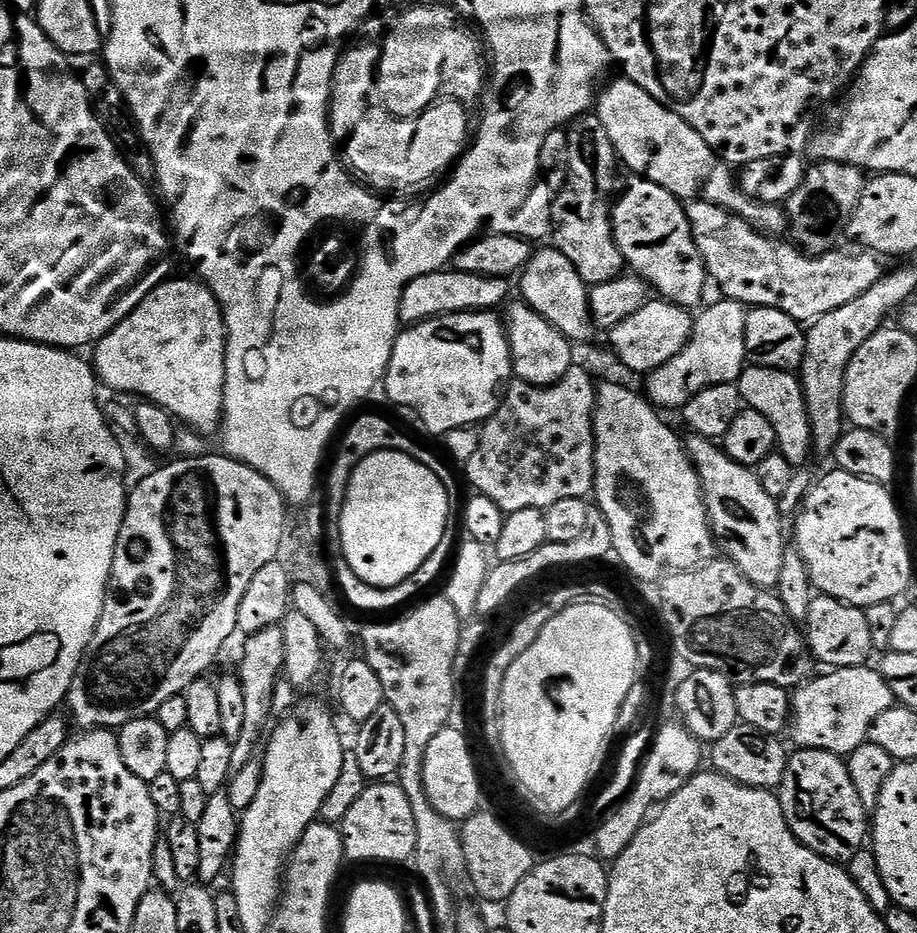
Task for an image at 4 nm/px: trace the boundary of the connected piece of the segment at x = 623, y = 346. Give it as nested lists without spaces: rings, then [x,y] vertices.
[[[663,298],[649,299],[647,304],[638,310],[638,314],[630,314],[626,322],[618,322],[618,326],[610,329],[612,343],[610,348],[617,358],[628,367],[629,373],[647,374],[658,366],[670,362],[686,346],[692,336],[694,316],[691,311],[677,304],[669,304]]]

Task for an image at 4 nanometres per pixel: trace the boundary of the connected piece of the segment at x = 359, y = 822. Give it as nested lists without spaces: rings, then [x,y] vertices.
[[[372,782],[364,793],[350,806],[342,821],[344,855],[351,860],[381,860],[384,864],[396,864],[399,860],[413,859],[416,851],[414,813],[410,811],[410,798],[402,794],[399,783]]]

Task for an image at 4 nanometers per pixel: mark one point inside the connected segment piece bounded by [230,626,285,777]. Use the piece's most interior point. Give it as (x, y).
(263, 657)

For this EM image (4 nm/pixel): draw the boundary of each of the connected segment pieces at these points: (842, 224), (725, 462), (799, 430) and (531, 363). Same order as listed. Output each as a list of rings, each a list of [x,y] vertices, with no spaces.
[[[829,160],[813,163],[802,186],[798,186],[798,190],[794,190],[794,194],[790,194],[786,201],[790,232],[796,235],[795,243],[812,254],[837,247],[843,241],[840,239],[852,227],[852,219],[858,210],[865,183],[865,173],[849,164]]]
[[[695,434],[689,435],[689,440],[686,440],[688,456],[692,460],[692,464],[696,467],[696,472],[700,475],[700,485],[704,488],[704,501],[706,502],[706,510],[708,511],[708,524],[712,527],[712,535],[716,537],[716,543],[722,549],[723,555],[735,564],[736,569],[749,580],[750,583],[756,584],[760,588],[769,590],[775,589],[779,575],[782,574],[782,558],[786,551],[786,543],[784,544],[784,524],[785,517],[780,514],[780,505],[774,498],[770,498],[770,494],[766,494],[766,490],[762,490],[762,482],[758,482],[755,471],[753,469],[742,466],[738,462],[734,462],[734,458],[730,458],[724,453],[723,447],[717,446],[713,441],[707,440],[705,436]]]
[[[749,365],[737,380],[739,392],[747,407],[765,414],[775,428],[777,449],[791,465],[805,467],[812,455],[812,427],[805,402],[804,387],[795,373],[774,370],[772,367]]]
[[[509,303],[506,315],[508,345],[512,351],[512,370],[516,380],[525,380],[539,388],[556,384],[572,369],[571,352],[573,343],[559,332],[544,317],[540,317],[528,304]]]

